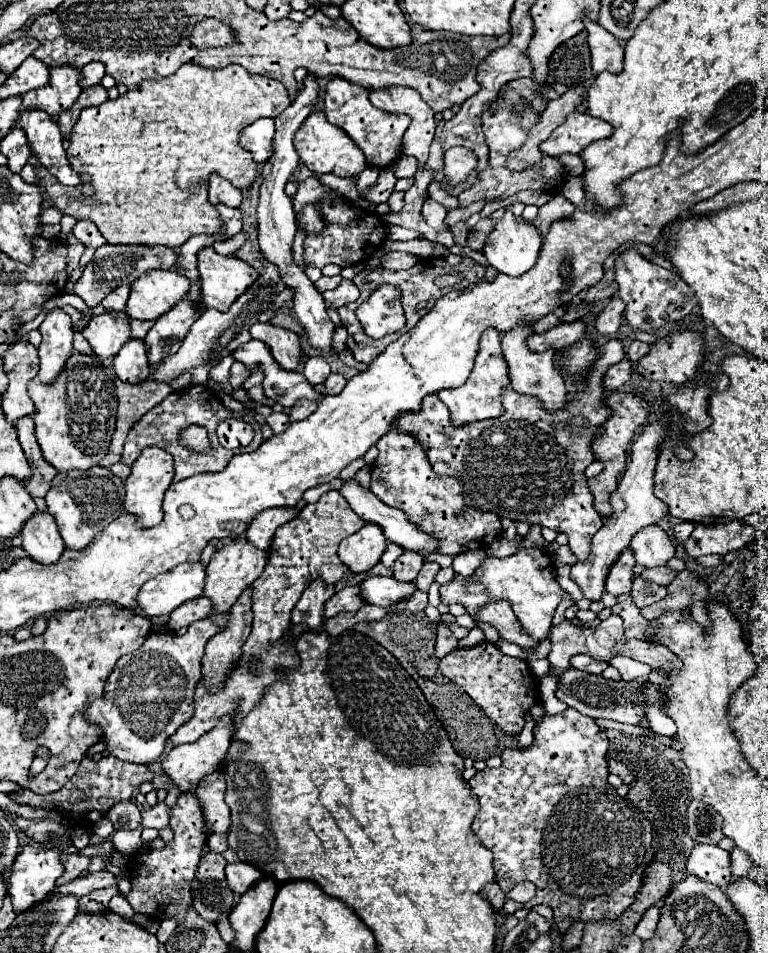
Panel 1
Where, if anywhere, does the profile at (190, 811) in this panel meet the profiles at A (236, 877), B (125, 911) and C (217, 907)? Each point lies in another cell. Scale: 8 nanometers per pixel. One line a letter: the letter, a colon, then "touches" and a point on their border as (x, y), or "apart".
A: apart
B: touches (130, 905)
C: touches (192, 882)

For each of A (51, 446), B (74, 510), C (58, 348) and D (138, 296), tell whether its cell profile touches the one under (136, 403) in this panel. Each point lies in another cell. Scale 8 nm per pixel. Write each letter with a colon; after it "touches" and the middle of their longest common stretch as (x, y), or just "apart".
A: touches (115, 420)
B: touches (103, 466)
C: apart
D: apart

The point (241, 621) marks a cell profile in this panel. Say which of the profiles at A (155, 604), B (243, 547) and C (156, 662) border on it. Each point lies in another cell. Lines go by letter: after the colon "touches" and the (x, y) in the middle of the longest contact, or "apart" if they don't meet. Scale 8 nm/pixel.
A: apart
B: touches (238, 597)
C: touches (204, 651)

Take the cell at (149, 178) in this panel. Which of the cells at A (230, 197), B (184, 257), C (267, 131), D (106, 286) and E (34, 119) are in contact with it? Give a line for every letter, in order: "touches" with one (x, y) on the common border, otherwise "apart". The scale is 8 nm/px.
A: touches (221, 177)
B: touches (198, 234)
C: touches (243, 130)
D: touches (142, 245)
E: touches (52, 175)

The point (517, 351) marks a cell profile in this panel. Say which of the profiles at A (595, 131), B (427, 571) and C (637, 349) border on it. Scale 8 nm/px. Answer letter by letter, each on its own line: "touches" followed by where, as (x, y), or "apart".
A: apart
B: apart
C: apart

